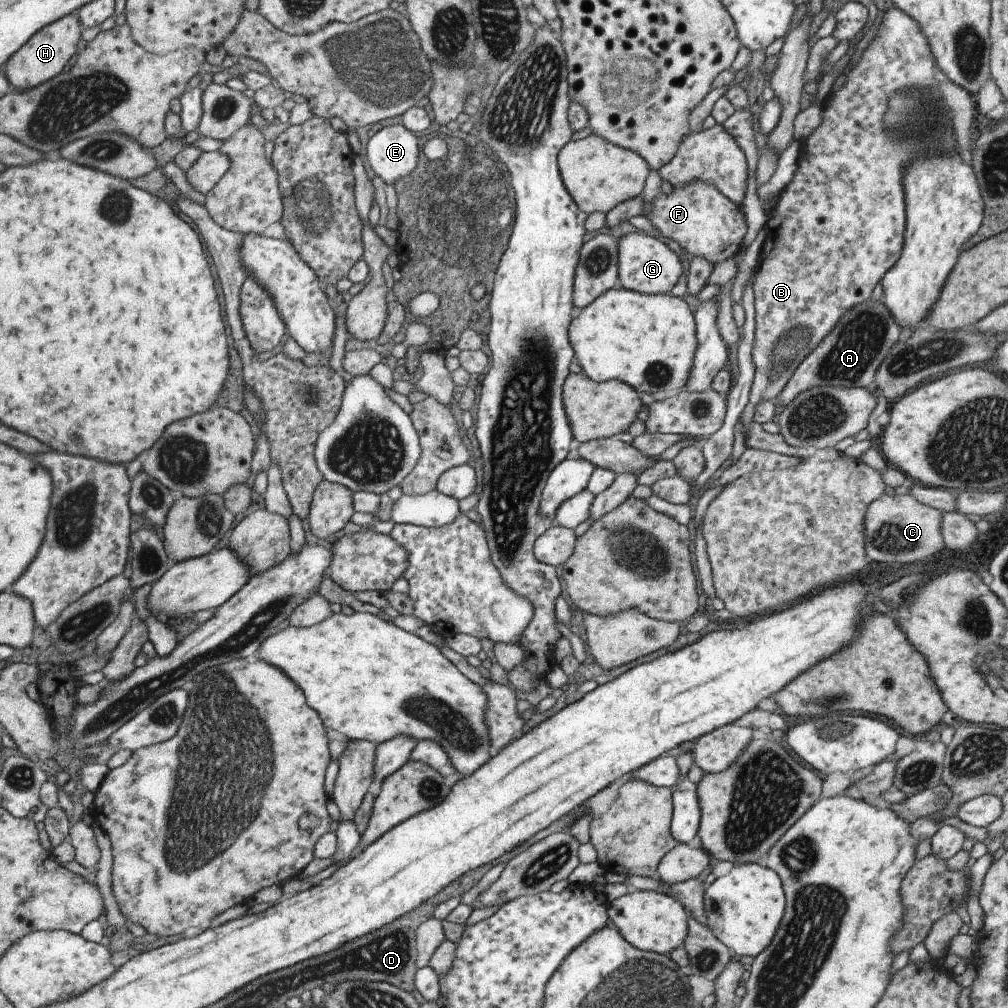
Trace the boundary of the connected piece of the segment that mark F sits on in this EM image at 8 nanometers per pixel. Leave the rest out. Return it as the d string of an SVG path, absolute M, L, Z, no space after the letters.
M701 180L691 182L685 188L671 186L668 194L659 192L644 216L662 237L676 242L689 255L699 256L712 265L733 258L745 236L745 219L740 206Z

